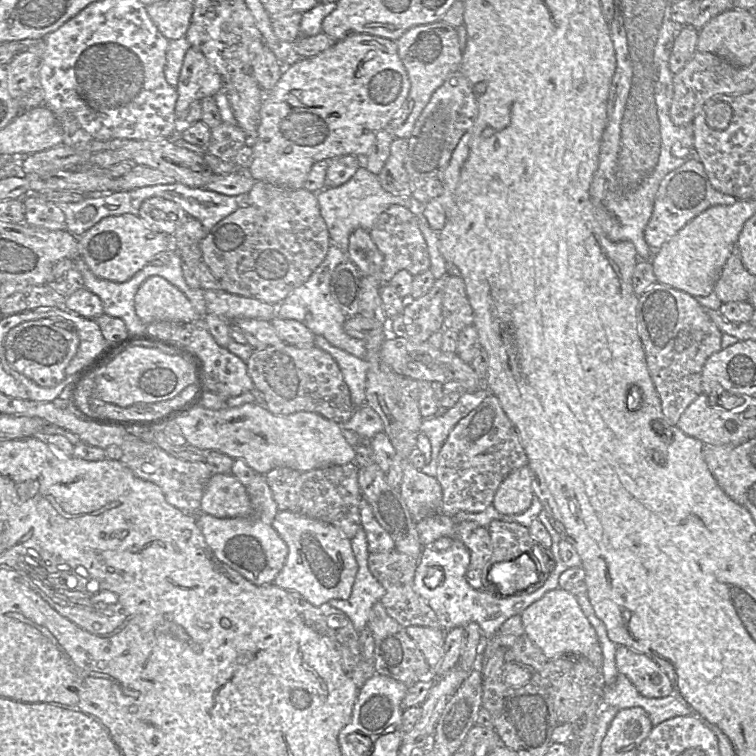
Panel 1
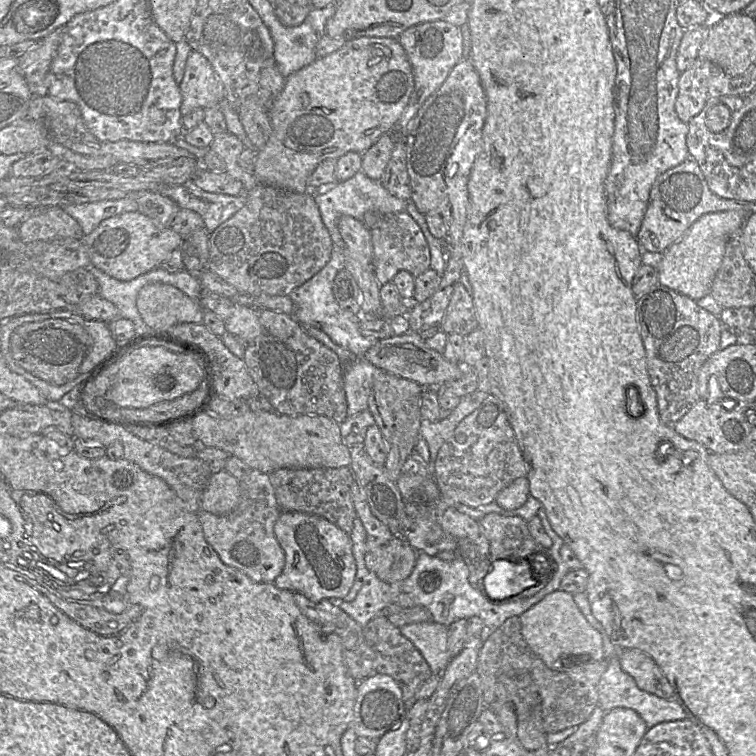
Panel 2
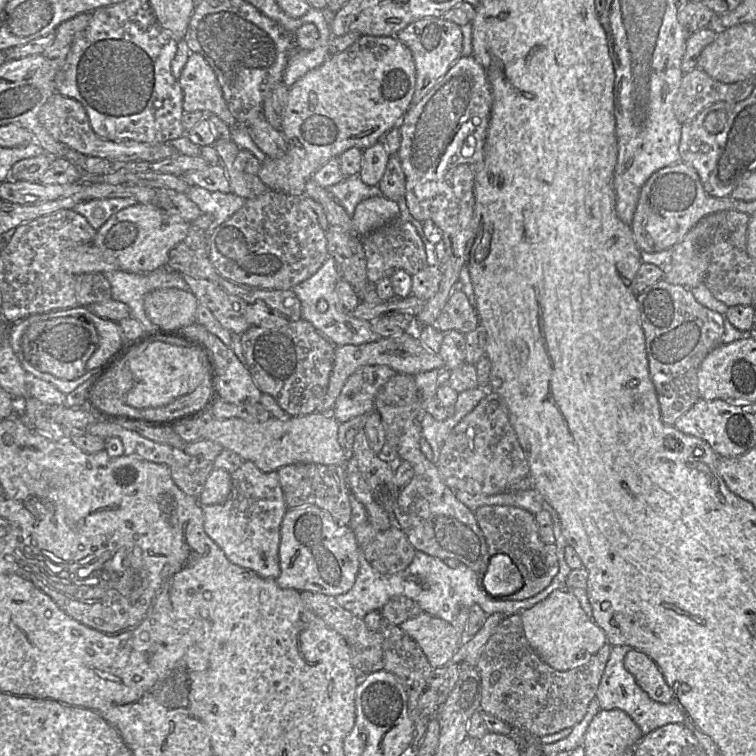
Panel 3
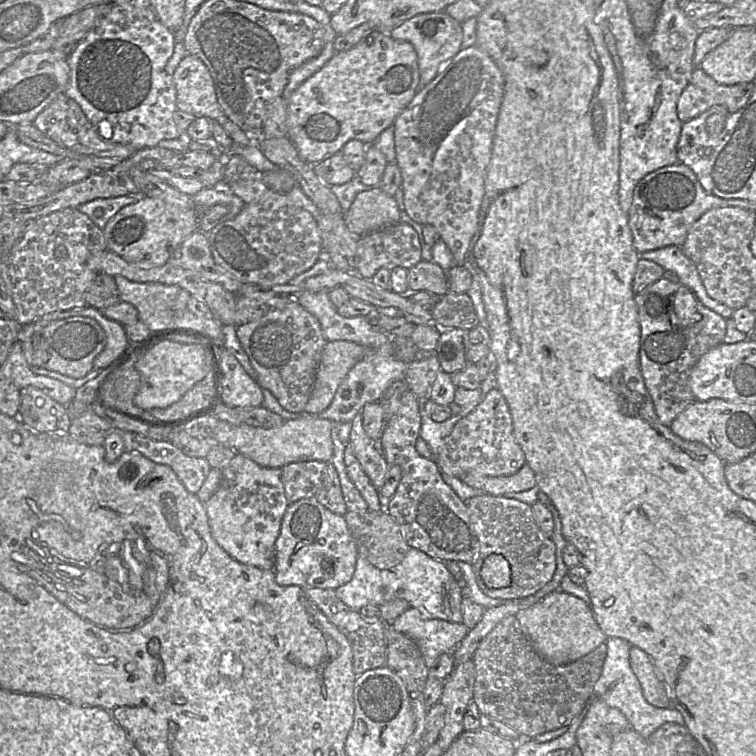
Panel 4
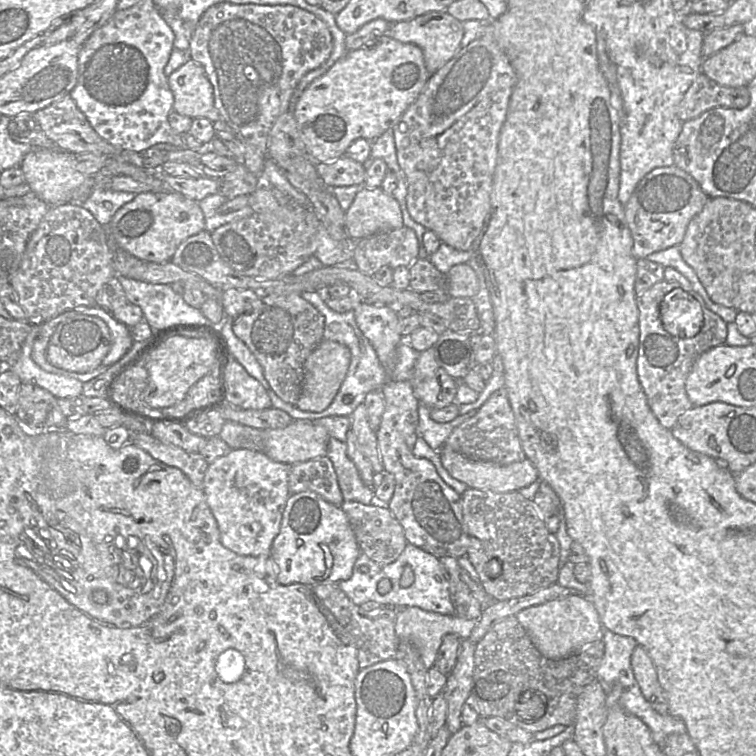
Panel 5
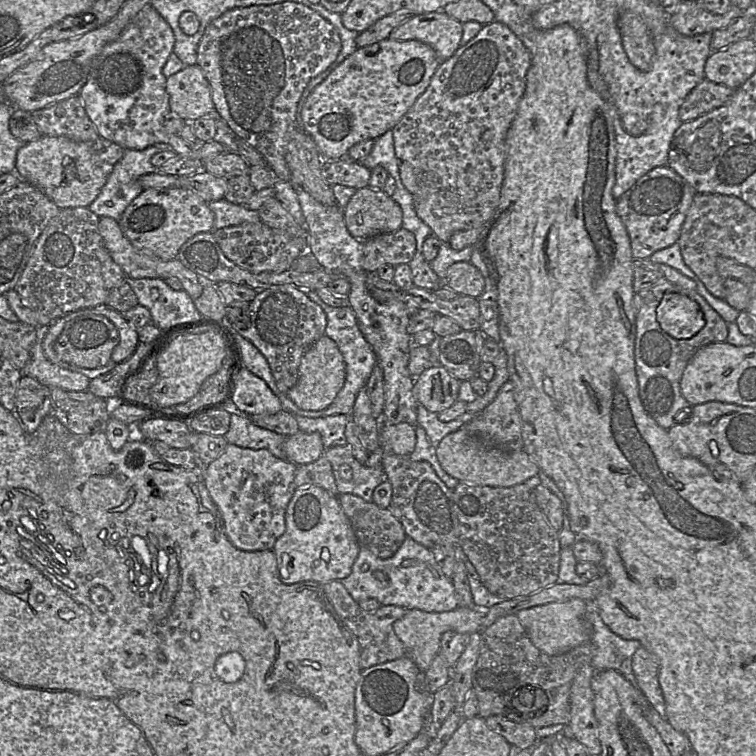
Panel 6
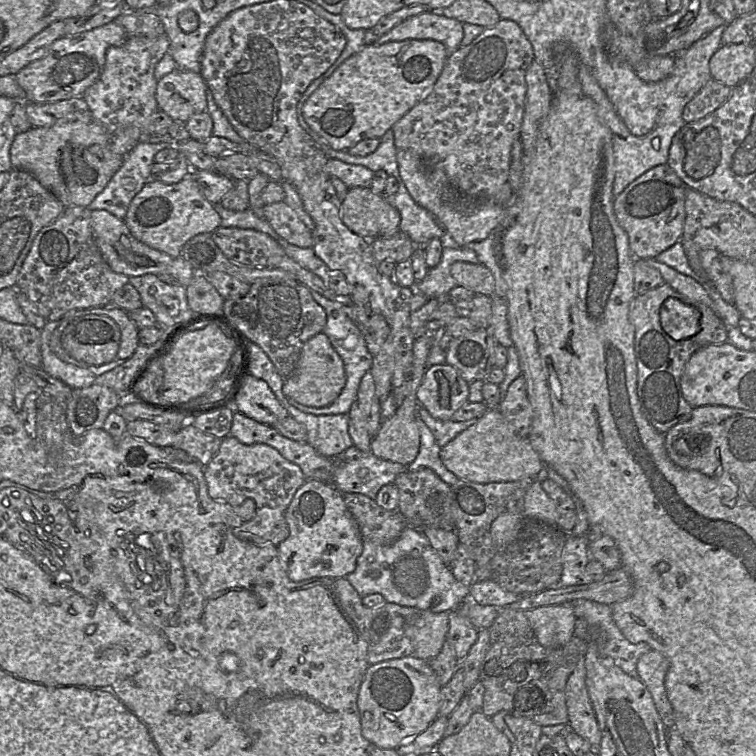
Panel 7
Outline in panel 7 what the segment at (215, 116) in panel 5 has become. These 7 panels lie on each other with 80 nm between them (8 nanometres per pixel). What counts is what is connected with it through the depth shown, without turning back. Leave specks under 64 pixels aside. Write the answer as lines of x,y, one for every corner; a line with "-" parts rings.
176,69
158,81
156,101
158,110
165,112
173,121
186,123
191,117
207,111
208,86
200,73

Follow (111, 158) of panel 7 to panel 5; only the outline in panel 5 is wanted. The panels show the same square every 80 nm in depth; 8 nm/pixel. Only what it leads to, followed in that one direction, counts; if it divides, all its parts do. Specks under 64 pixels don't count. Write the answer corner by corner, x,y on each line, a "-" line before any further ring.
34,148
23,158
20,168
25,176
25,183
38,198
50,207
65,204
81,204
94,190
95,177
86,176
76,169
75,155
57,148

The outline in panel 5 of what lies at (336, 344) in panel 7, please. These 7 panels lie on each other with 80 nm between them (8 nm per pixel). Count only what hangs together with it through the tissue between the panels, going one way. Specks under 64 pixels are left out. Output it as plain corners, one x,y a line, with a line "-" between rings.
304,292
301,295
324,316
325,326
323,339
336,341
349,348
351,353
349,369
334,400
324,411
319,413
301,411
296,406
284,402
275,394
275,392
269,392
265,389
271,399
272,408
286,412
294,420
315,420
330,416
350,418
358,405
364,402
365,397
369,392
382,389
383,385
387,382
387,374
381,365
373,346
357,326
353,310
345,313
333,311
325,303
323,292

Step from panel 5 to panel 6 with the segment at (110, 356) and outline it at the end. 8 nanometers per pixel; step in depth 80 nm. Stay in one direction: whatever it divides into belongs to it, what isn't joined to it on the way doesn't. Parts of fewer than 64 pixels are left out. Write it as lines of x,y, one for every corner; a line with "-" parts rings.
105,304
93,308
87,308
80,312
103,316
112,322
117,328
119,333
119,343
112,352
112,362
121,363
135,352
137,345
139,344
137,330
129,324
129,322
123,317
122,313

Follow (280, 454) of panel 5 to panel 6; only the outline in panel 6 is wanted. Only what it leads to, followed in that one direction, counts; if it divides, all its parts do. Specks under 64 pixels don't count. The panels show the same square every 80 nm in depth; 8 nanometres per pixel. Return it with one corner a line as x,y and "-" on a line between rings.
317,432
298,433
285,438
285,458
295,465
306,465
317,461
324,453
321,435

